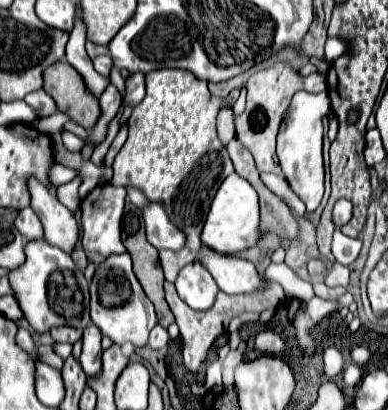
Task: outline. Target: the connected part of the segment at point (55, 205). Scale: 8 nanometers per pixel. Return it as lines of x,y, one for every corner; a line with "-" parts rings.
28,181
28,187
32,189
32,209
38,213
42,225
44,225
44,239
50,245
60,247
62,251
70,253
76,249
80,241
80,225
74,219
72,211
66,209
56,195
48,193
40,181

